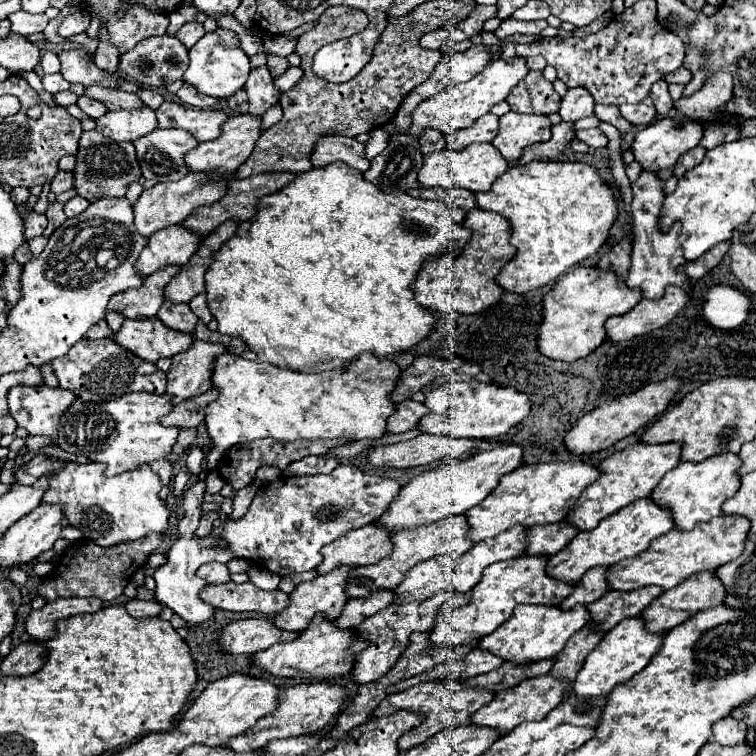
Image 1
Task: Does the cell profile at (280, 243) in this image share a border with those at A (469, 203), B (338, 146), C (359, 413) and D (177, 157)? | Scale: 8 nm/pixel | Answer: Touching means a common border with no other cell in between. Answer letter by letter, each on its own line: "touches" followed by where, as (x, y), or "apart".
A: touches (439, 200)
B: touches (345, 165)
C: touches (324, 370)
D: apart

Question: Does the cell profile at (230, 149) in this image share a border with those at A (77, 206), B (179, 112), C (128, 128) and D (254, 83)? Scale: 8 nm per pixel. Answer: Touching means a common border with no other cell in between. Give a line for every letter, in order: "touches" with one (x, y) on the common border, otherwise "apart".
A: apart
B: touches (218, 136)
C: apart
D: touches (255, 114)

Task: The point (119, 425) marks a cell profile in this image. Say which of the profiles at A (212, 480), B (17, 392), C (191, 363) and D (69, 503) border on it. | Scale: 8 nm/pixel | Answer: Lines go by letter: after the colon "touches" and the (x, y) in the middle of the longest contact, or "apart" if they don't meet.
A: apart
B: touches (58, 426)
C: touches (171, 398)
D: touches (120, 472)

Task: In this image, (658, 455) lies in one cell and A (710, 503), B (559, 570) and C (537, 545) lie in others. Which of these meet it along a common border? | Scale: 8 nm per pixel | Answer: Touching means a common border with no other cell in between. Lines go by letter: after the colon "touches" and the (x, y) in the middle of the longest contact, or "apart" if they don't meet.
A: touches (663, 476)
B: touches (614, 513)
C: touches (572, 524)

